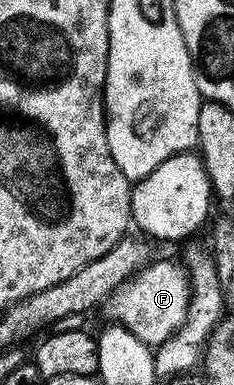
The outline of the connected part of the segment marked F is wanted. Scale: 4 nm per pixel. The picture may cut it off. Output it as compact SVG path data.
M154 259L135 274L129 281L125 281L107 298L104 303L103 311L110 317L110 321L126 327L133 332L138 339L148 346L154 348L164 343L169 336L179 330L181 324L187 318L190 306L190 277L186 267L180 262L171 260Z

